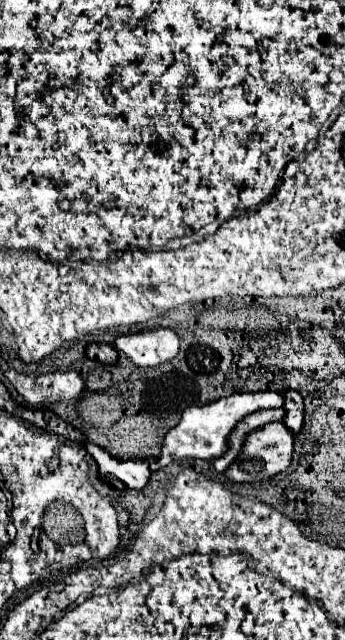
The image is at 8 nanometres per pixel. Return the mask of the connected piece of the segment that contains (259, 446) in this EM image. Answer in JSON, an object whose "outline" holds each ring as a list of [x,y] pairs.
{"outline":[[[269,423],[267,427],[261,427],[259,431],[253,431],[247,437],[241,459],[237,459],[229,467],[229,471],[225,471],[225,475],[229,481],[235,481],[235,483],[257,483],[263,479],[271,479],[287,471],[287,467],[293,461],[293,449],[295,449],[295,437],[291,435],[291,431],[287,431],[283,423]]]}

